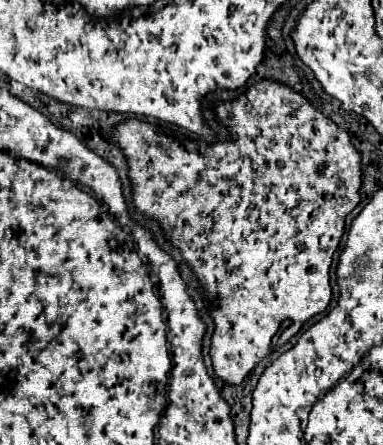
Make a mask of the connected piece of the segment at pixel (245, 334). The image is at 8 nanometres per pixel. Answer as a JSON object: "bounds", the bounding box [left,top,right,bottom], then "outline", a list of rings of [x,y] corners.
{"bounds":[114,80,362,384],"outline":[[[260,80],[252,84],[240,98],[224,104],[216,104],[216,116],[218,120],[232,132],[232,138],[216,144],[200,144],[198,152],[186,152],[172,136],[158,133],[155,128],[145,122],[130,118],[122,124],[118,124],[118,132],[114,132],[114,140],[120,144],[128,158],[130,166],[130,180],[132,180],[132,192],[134,192],[134,204],[140,214],[146,214],[154,220],[158,220],[170,238],[170,242],[180,248],[186,262],[192,266],[198,280],[206,286],[210,292],[218,292],[218,308],[212,312],[216,330],[212,336],[210,356],[214,362],[214,372],[228,384],[240,384],[252,368],[270,354],[276,346],[286,344],[300,328],[302,324],[320,314],[328,308],[332,300],[332,288],[330,288],[330,264],[332,254],[338,248],[338,242],[344,234],[344,218],[358,206],[360,202],[360,186],[362,186],[362,170],[360,170],[360,154],[350,142],[348,132],[338,128],[330,118],[326,118],[322,112],[310,106],[310,102],[296,94],[292,88],[274,82],[274,80]]]}

